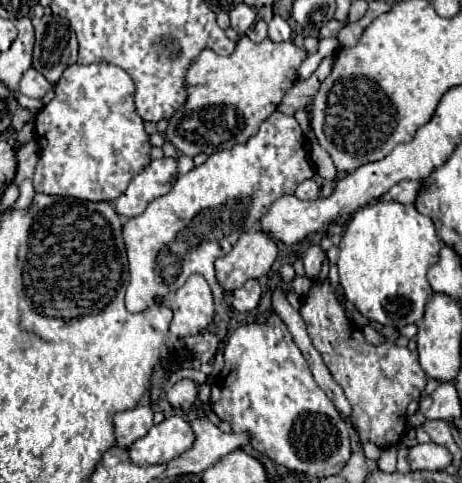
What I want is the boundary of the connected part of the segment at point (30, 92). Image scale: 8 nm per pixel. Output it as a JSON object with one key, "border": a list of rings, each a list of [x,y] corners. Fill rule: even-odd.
{"border":[[[29,68],[23,78],[21,78],[21,86],[19,92],[23,92],[29,98],[43,98],[47,90],[51,90],[53,86],[43,78],[43,74],[39,74],[35,68]]]}

